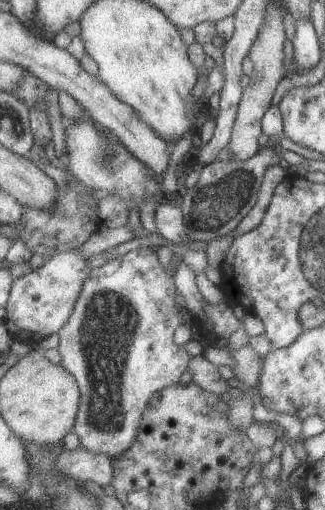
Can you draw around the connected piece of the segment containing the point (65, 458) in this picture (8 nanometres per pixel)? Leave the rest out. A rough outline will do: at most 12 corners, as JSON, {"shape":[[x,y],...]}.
{"shape":[[83,446],[64,449],[53,466],[63,478],[102,487],[113,480],[112,459]]}

